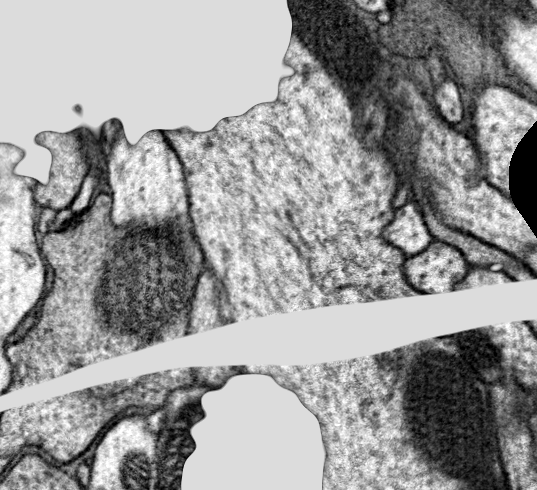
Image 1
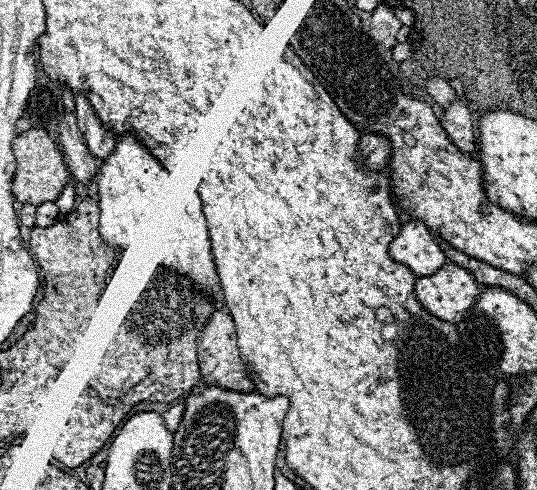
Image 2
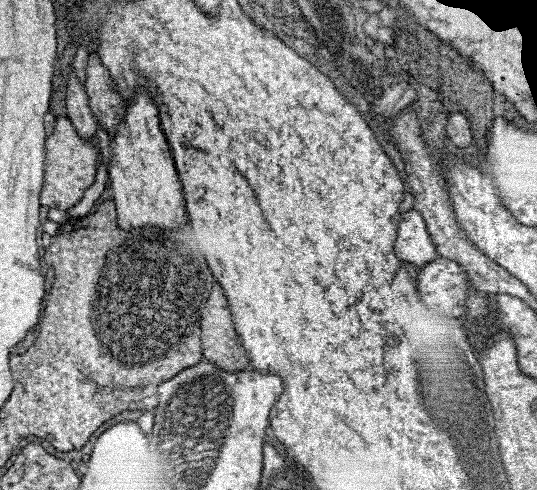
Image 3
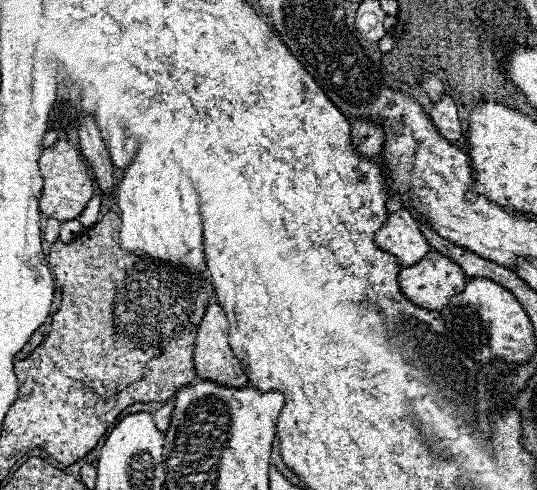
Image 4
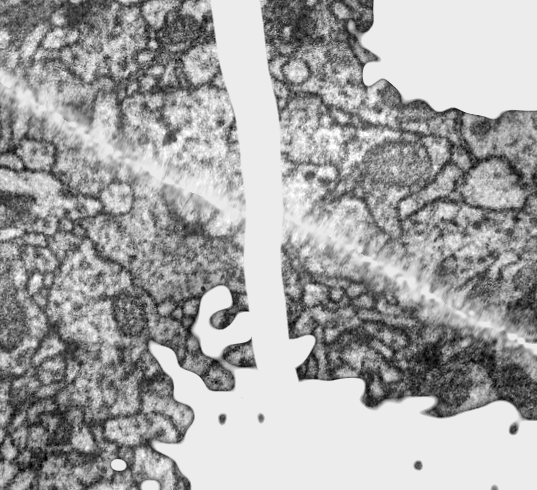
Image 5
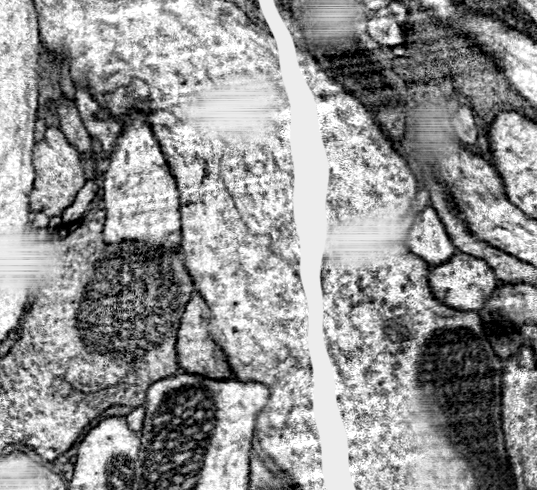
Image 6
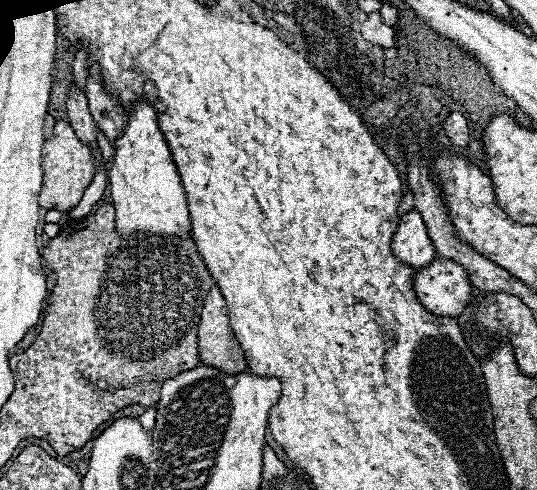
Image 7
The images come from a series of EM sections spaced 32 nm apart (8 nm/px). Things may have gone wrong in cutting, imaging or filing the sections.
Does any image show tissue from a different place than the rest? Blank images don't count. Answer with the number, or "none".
5

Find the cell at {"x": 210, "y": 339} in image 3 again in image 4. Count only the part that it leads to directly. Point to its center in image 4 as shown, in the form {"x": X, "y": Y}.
{"x": 214, "y": 362}

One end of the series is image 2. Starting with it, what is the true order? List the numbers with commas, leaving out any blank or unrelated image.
2, 4, 1, 6, 7, 3

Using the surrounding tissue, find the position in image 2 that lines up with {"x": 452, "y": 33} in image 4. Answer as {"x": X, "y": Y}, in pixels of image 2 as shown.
{"x": 467, "y": 44}

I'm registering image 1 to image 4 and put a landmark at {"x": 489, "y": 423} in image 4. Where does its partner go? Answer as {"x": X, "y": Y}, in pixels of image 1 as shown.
{"x": 499, "y": 443}

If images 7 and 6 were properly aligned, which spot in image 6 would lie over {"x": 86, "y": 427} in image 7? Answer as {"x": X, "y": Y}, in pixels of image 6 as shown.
{"x": 71, "y": 431}

